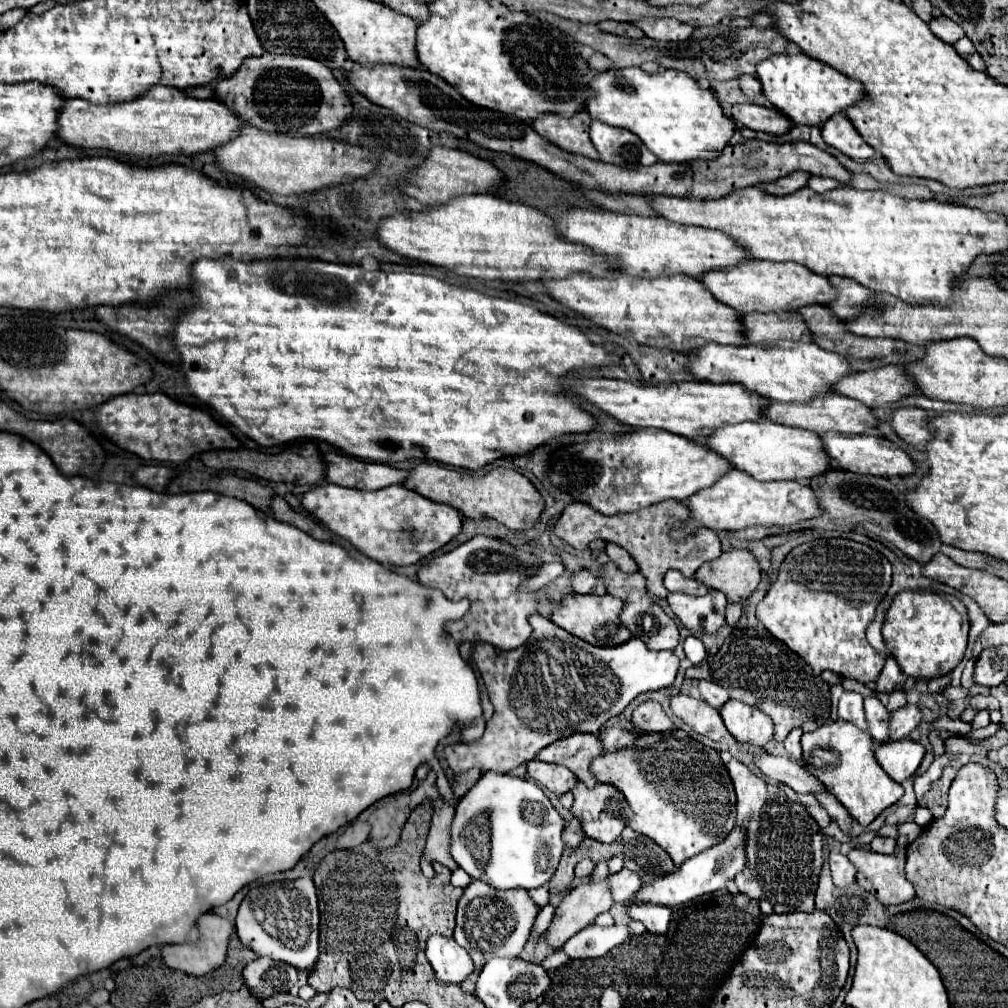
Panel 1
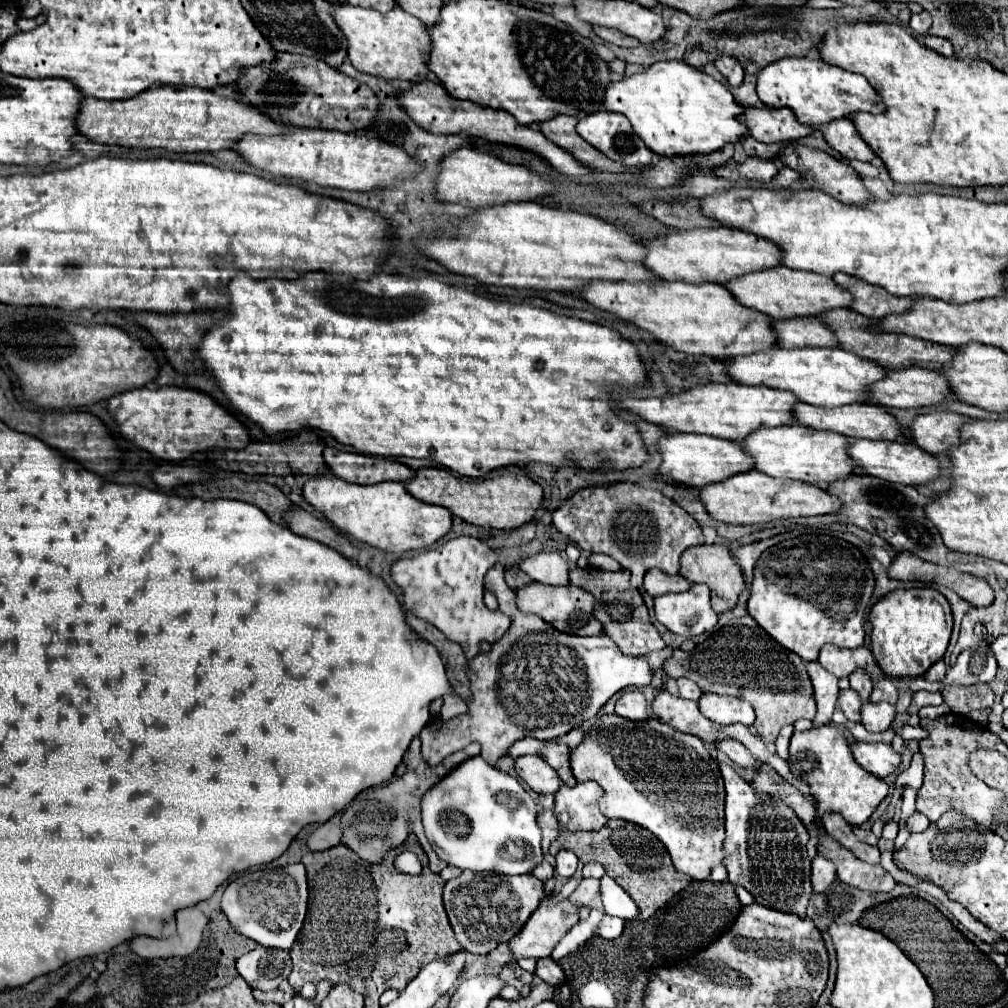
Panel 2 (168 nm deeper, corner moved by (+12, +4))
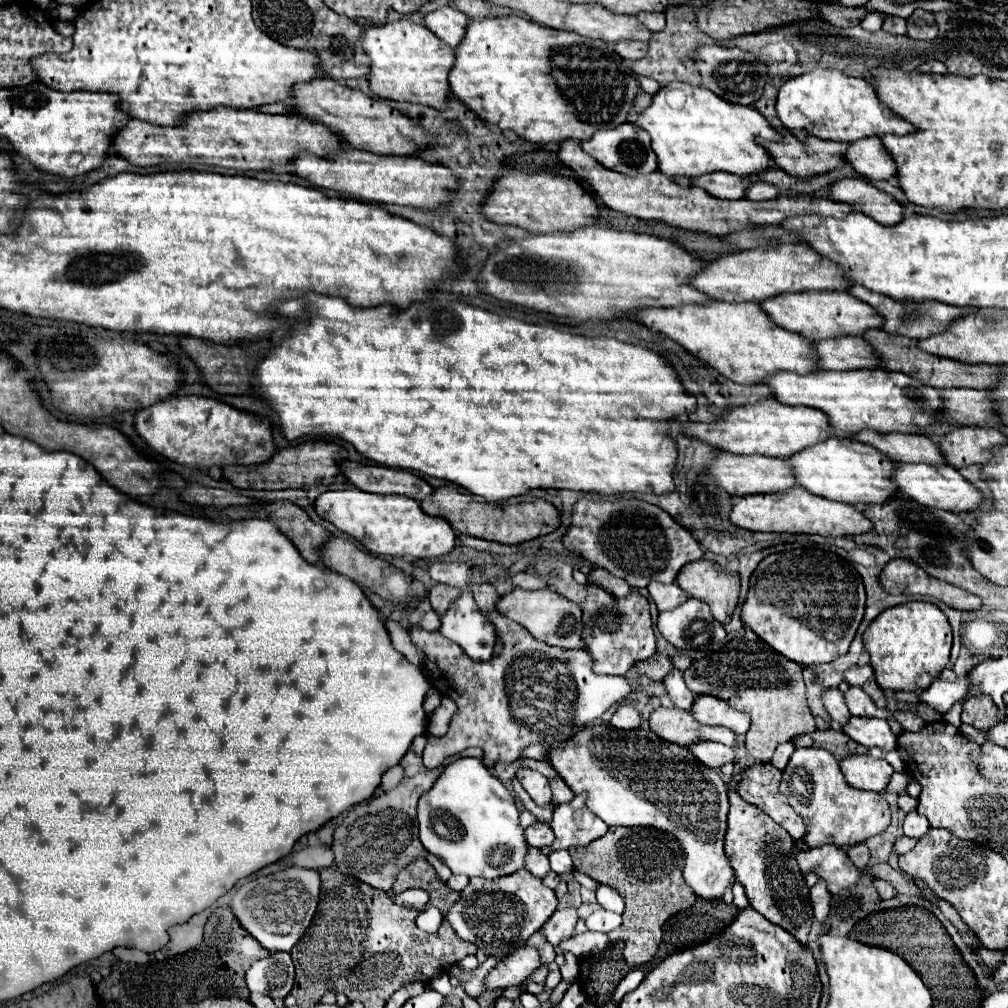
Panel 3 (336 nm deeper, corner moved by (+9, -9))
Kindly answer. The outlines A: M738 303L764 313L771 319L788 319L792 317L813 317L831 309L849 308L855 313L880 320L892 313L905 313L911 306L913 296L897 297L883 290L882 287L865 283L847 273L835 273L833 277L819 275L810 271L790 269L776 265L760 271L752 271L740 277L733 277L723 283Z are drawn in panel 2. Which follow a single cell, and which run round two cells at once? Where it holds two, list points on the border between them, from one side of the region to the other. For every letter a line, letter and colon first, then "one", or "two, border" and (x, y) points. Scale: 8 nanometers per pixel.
A: two, border (832, 277), (835, 282), (851, 295), (849, 307)

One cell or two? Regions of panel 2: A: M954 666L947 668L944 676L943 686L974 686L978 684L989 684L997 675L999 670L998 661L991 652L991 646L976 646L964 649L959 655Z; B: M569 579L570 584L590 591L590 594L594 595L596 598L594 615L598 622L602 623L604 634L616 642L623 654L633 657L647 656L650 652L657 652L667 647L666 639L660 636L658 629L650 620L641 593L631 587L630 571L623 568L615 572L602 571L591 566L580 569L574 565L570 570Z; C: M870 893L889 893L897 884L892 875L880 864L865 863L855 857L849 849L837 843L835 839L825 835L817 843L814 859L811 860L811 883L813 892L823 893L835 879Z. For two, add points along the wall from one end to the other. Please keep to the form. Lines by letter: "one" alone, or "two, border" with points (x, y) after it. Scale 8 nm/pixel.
A: one
B: one
C: two, border (816, 852), (819, 851), (833, 863), (837, 877)

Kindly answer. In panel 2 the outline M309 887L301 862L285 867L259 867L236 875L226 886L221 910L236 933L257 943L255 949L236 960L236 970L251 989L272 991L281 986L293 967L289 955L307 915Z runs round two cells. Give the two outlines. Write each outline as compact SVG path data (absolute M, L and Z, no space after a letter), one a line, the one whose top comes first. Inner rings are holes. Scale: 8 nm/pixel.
M301 862L285 867L259 867L236 875L226 886L221 910L236 933L261 947L290 951L307 915L309 887Z
M257 945L236 960L236 970L251 989L272 991L281 986L293 967L289 951Z

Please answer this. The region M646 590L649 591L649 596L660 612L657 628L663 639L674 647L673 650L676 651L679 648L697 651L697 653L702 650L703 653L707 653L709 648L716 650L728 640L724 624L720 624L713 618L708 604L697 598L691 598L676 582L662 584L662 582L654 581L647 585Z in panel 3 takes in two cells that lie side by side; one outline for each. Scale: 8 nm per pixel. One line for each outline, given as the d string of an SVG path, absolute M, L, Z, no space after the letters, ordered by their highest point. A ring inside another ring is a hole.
M654 581L647 585L646 590L649 591L649 596L653 599L659 612L673 610L690 598L676 582L662 584L662 582Z
M690 597L677 608L660 612L658 619L657 628L659 628L659 632L662 634L663 639L674 647L673 650L675 651L679 648L687 651L697 651L697 653L702 650L703 653L707 653L709 648L716 650L728 640L725 627L723 627L724 624L717 622L713 618L708 604L697 600L697 598Z

